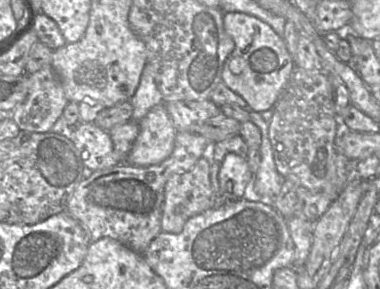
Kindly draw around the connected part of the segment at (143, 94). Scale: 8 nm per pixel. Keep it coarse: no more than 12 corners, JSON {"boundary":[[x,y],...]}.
{"boundary":[[147,62],[131,98],[132,120],[140,122],[164,102]]}

